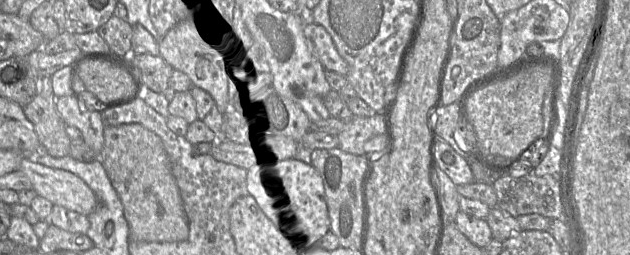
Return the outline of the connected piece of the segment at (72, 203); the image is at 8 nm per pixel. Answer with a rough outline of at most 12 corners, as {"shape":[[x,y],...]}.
{"shape":[[28,155],[19,171],[35,193],[86,216],[99,206],[95,193],[72,172]]}

